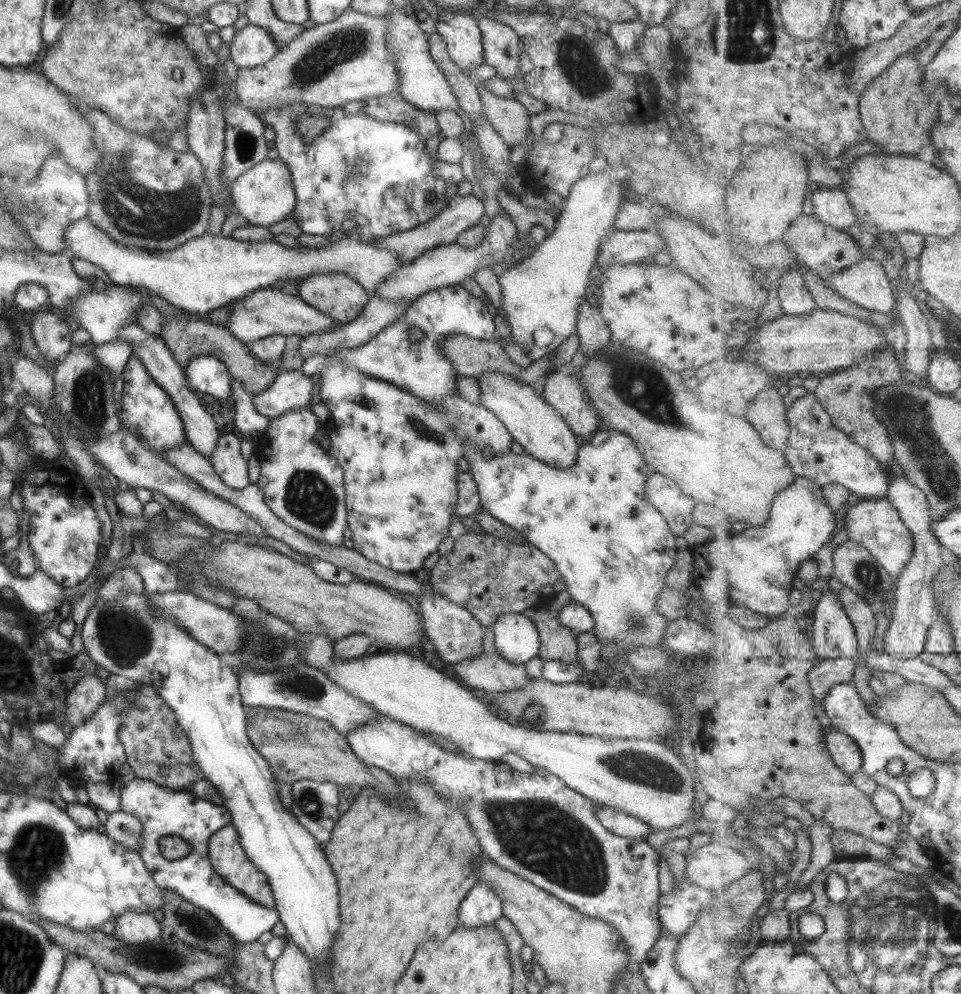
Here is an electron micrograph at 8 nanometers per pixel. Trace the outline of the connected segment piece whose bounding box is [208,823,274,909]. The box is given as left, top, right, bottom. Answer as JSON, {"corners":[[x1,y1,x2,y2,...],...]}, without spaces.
{"corners":[[231,823,217,830,208,841,208,857,212,869,235,890,250,898,253,902,268,909,274,908,274,898,268,878,247,858,239,844,239,838]]}

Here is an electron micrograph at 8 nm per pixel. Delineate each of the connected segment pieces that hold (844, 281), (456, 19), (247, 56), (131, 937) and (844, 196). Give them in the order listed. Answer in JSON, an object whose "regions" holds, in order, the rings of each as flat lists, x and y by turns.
{"regions":[[[871,256,864,260,853,264,839,272,836,272,829,279,823,279,823,282,833,288,839,296,847,298,850,302,864,309,882,312,891,315,896,312,896,291,894,284,891,282,889,275,883,268,882,260,878,257,875,261,871,260]],[[442,9,434,27,445,43,449,58,463,72,483,63,482,38,476,19,469,12]],[[253,24,236,30,231,42,226,46,229,50,228,60,239,69,251,69,262,65,279,49,266,30]],[[124,912,114,920,113,937,125,944,147,944,160,937,160,922,153,915]],[[821,187,811,193,810,200,814,215,827,225,843,230,859,223,848,194,841,188]]]}

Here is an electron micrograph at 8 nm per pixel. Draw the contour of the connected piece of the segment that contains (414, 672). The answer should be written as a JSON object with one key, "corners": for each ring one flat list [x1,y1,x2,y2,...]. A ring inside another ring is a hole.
{"corners":[[299,633,298,642,302,643,302,649,298,650,298,654,300,654,301,662,305,662,309,667,322,672,327,678,331,679,331,682,334,682,339,688,342,688,347,695,360,700,363,704,373,708,375,713,379,713,383,715,383,717,387,717,390,720,399,722,408,728,415,729,415,731,423,731,423,733,431,733,431,735,435,735,435,737,441,737,443,739,447,739,447,741,453,743,453,745,458,746,459,750,462,750,465,755,469,755,472,758,485,761,485,762,500,762,501,758,503,758,504,754,513,753,523,758,529,765,535,770,544,769,545,771,549,772,551,775,559,778,559,781,563,782,567,788,570,788,577,794,581,794,585,798,588,798,593,803,599,805,603,805,612,809,615,809,617,812,628,814,629,816,638,818,648,824,653,831,660,830,667,830,668,828,673,828,683,824,687,819,691,817,698,817,698,806,699,803,702,801,703,797,710,791,712,788,699,788,697,787,693,779,695,778,695,774,693,771,693,763,694,763,694,756,677,756,673,754,671,749,669,748,667,742,665,741,657,741,657,740,636,740,636,739,611,739,605,737,591,737,581,734,574,734,574,733,563,733,563,732,543,732,537,730,527,730,526,727,517,724,516,726,511,725,508,723,507,720,500,716,496,716,493,711,486,706,479,700,479,698,475,698,473,694,469,690,466,690,458,680,456,680,452,675,445,676,445,674,441,674,441,672,437,672,437,670,433,670,429,664,425,664,425,662,421,662,421,660,417,660,417,658,413,658,413,656,407,656,407,654,403,654,403,652,395,652,395,654,381,654,381,656,361,656,356,657,355,659,338,659,334,657,334,642,324,634,319,633]]}

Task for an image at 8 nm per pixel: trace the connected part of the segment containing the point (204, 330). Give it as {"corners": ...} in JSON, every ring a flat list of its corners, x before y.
{"corners":[[161,316,161,331,159,338,166,344,166,348,171,352,175,363,179,365,181,372,185,371,187,363,193,359,193,357,199,357,200,355,211,356,217,361,221,362,225,367,230,376,238,380,242,384,242,388,245,389,250,395,257,394,262,390,265,390,274,380,278,370,271,370,262,361,255,359,249,352,248,346,244,345,239,339,236,339,225,327,221,325,215,325,209,321,202,321,192,316,190,319,187,317,169,317,165,318]]}

